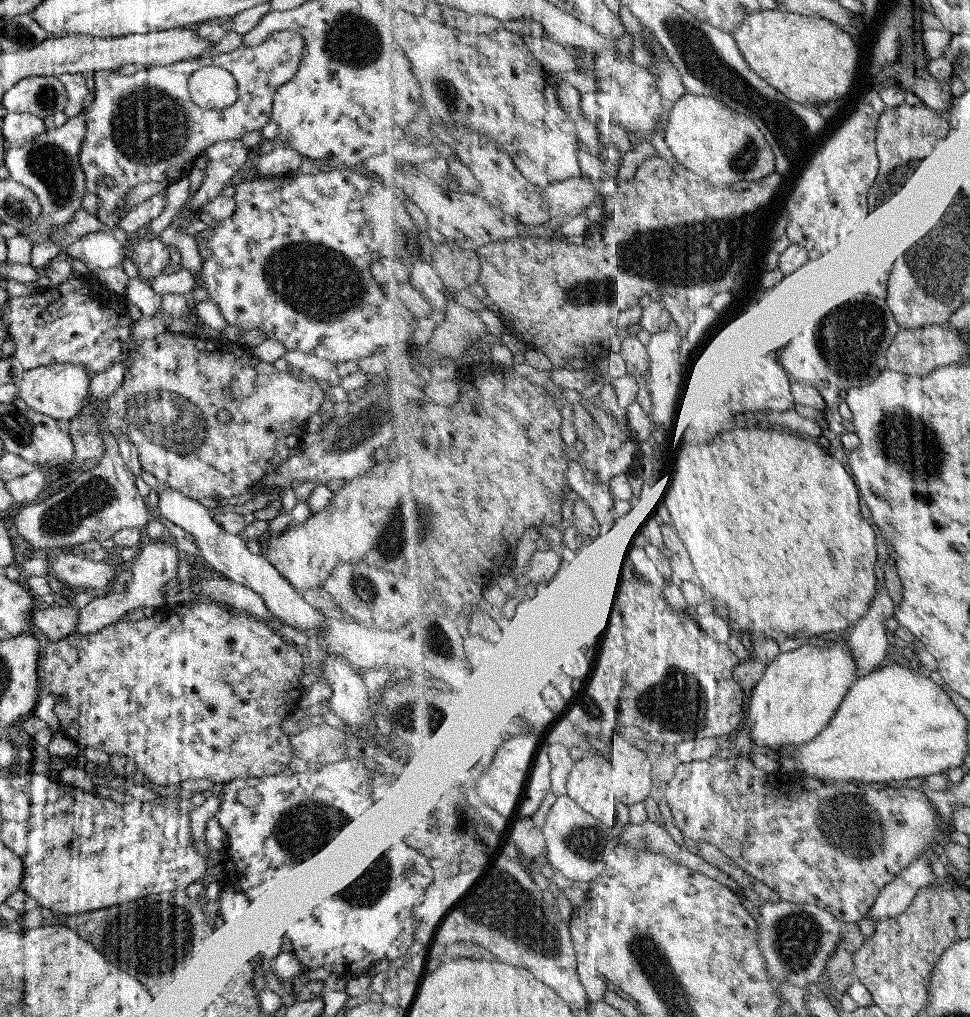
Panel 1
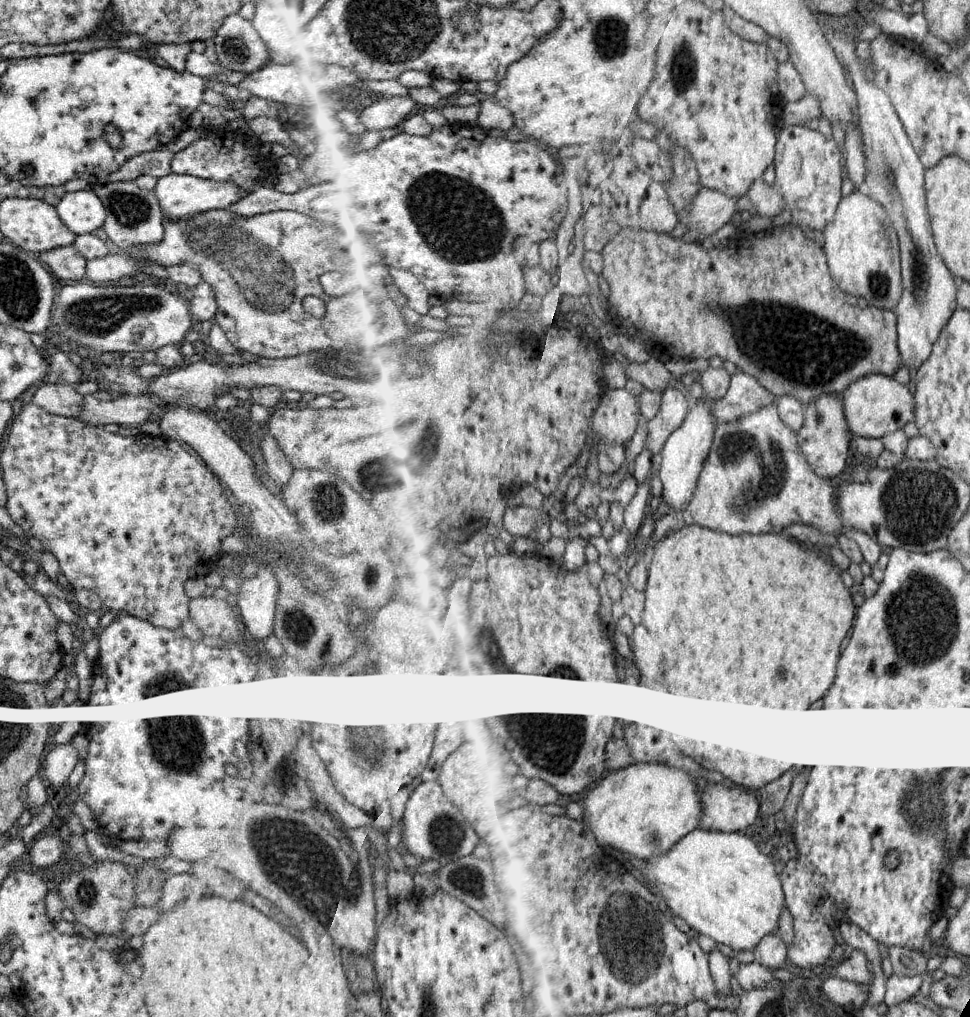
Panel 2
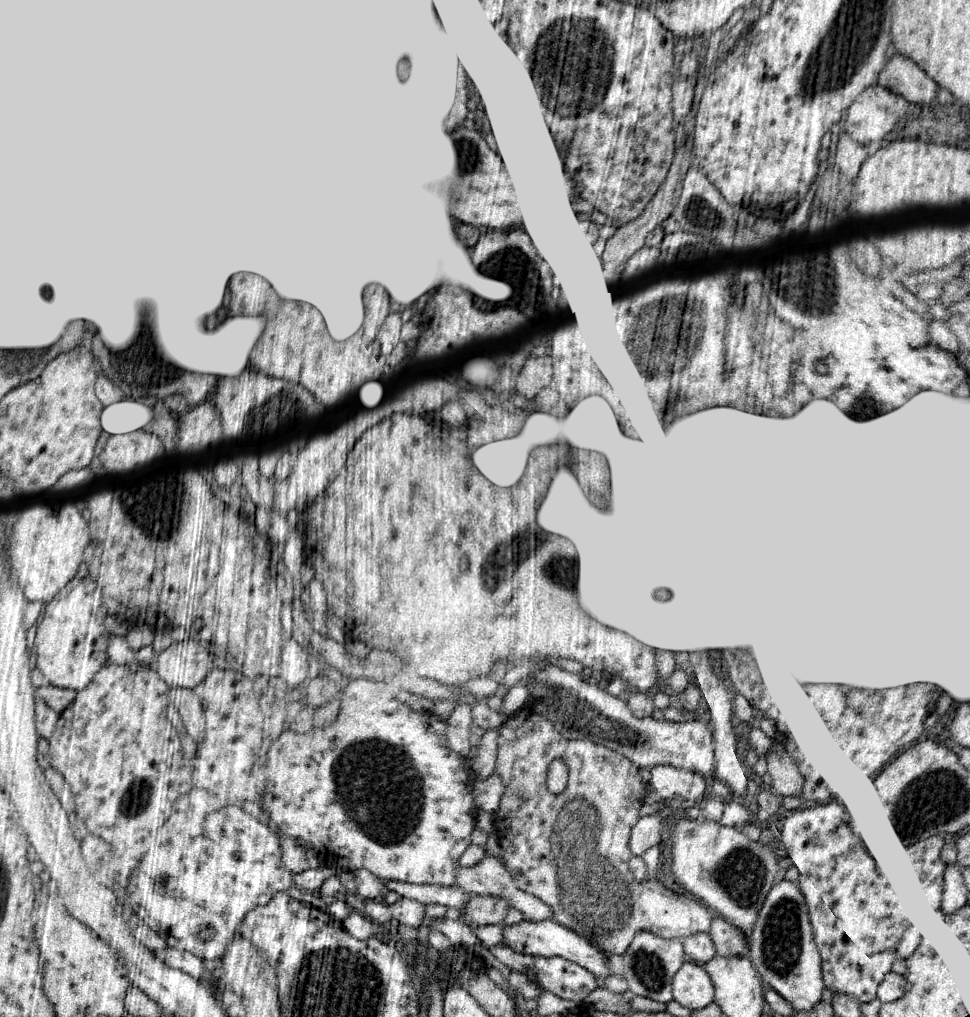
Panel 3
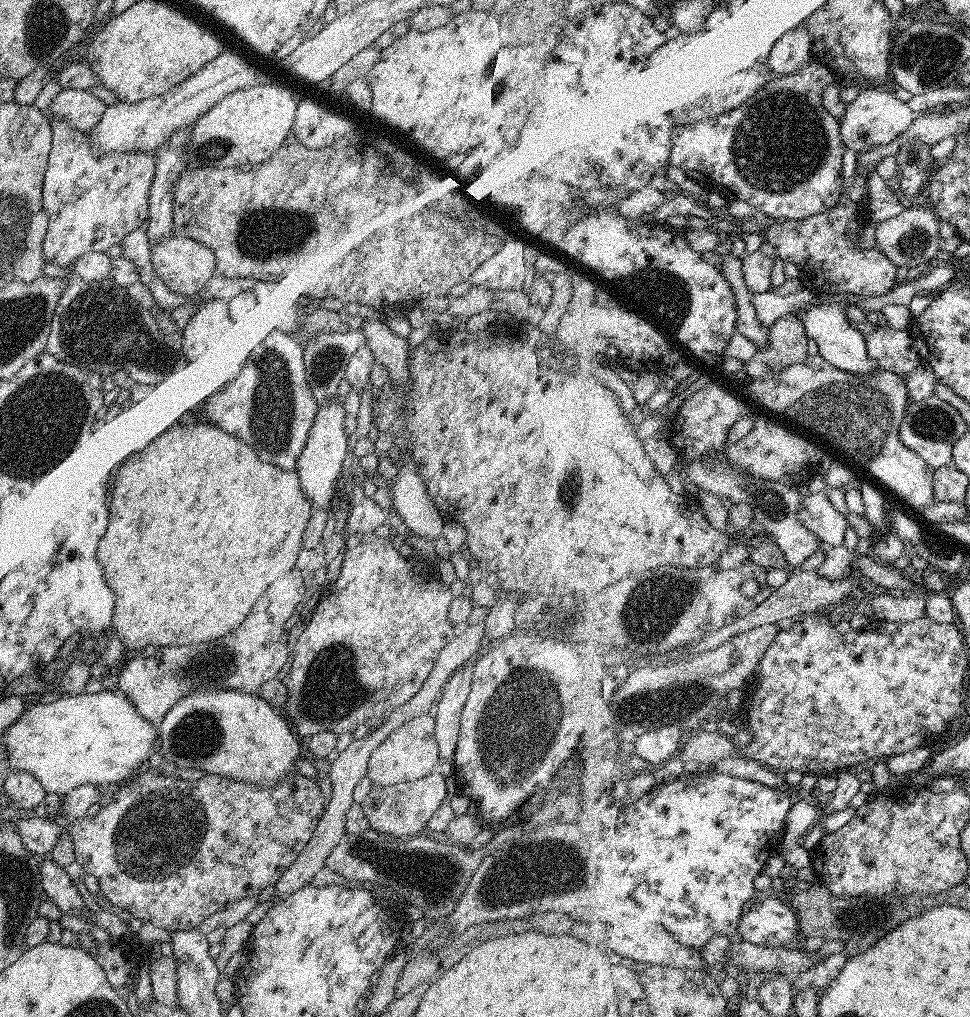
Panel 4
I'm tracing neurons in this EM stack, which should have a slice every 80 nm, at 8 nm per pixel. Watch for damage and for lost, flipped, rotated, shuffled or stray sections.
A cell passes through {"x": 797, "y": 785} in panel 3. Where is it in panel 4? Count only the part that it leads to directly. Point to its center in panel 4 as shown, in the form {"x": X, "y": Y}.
{"x": 887, "y": 609}

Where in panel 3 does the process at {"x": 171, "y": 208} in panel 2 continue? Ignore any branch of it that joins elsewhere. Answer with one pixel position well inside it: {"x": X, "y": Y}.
{"x": 549, "y": 938}

